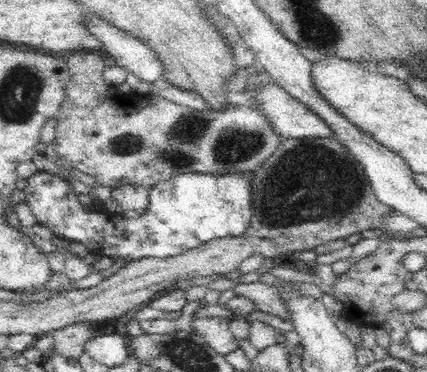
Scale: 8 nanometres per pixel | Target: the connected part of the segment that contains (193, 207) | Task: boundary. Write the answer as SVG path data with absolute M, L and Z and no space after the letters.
M43 170L32 174L27 180L28 185L23 189L25 192L25 201L28 202L30 208L32 208L32 212L34 212L34 217L36 218L37 223L40 225L44 225L52 231L54 236L58 236L63 238L64 240L69 239L73 242L78 242L84 244L88 251L92 254L98 256L101 260L105 257L110 257L110 259L123 259L125 265L130 263L131 261L136 261L137 259L142 259L143 257L157 257L157 258L169 258L176 257L185 251L194 249L207 241L210 241L214 238L219 237L238 237L240 234L243 234L249 226L250 218L252 217L253 205L252 205L252 186L251 186L251 173L252 171L240 171L240 173L224 173L224 175L210 175L206 173L182 173L180 175L171 177L168 181L162 181L153 185L149 188L148 194L150 194L150 203L148 203L148 207L146 207L145 212L139 216L138 218L123 218L120 216L120 220L118 222L113 222L114 215L106 215L106 213L90 213L86 210L86 208L79 202L78 194L76 194L74 187L70 181L64 180L59 176L59 173L49 173Z

